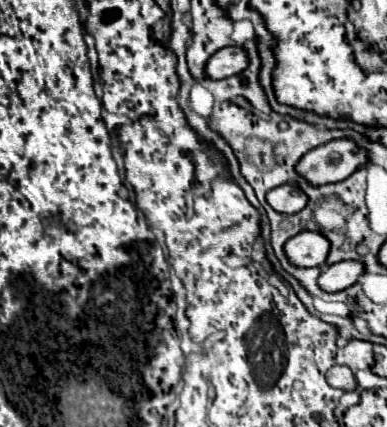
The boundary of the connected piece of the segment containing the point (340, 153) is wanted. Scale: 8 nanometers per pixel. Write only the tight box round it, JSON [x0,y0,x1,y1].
[297,138,369,186]

